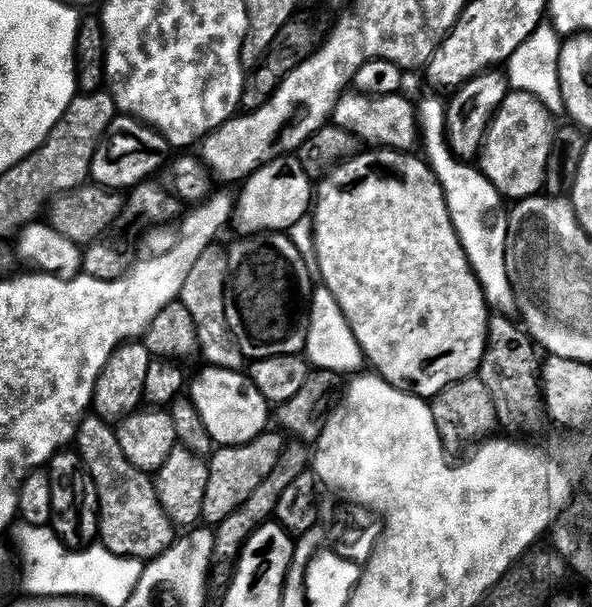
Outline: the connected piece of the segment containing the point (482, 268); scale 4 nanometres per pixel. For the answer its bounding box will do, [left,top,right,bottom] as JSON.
[417,98,517,315]

